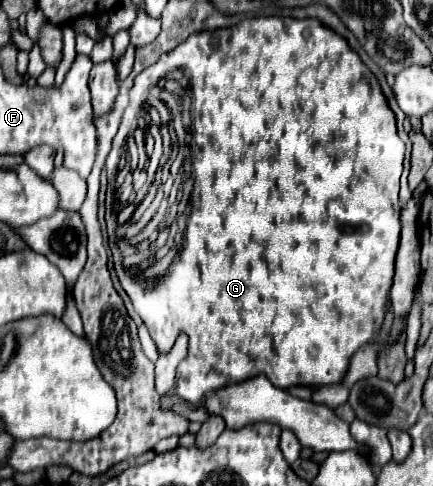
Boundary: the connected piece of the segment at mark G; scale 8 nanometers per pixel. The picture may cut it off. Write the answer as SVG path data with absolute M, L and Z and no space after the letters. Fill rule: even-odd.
M258 17L258 19L246 19L232 29L216 29L212 33L202 31L202 33L190 35L172 53L160 57L160 61L156 65L144 69L134 79L134 87L130 89L130 105L122 115L118 133L112 141L112 151L106 159L108 184L105 206L108 245L112 252L114 269L120 279L120 285L126 291L126 295L130 297L134 311L140 315L142 323L148 327L148 333L154 339L158 353L168 353L180 333L188 335L188 355L178 365L178 383L176 383L176 391L184 401L188 401L190 405L198 405L206 393L222 389L226 385L242 383L242 381L252 379L260 373L266 375L268 381L278 389L288 389L292 385L324 387L324 385L342 383L342 379L346 377L346 371L348 371L350 357L358 351L358 347L370 343L374 339L376 331L382 329L386 305L390 301L388 293L392 287L394 259L396 259L398 241L400 241L398 191L400 191L400 175L404 169L402 163L404 163L404 143L400 141L400 137L396 133L394 113L390 111L376 77L370 73L368 67L364 67L364 63L348 47L344 37L340 37L332 29L320 25L316 19ZM174 69L180 69L188 77L190 93L192 93L192 105L190 105L190 117L192 117L191 172L194 181L190 195L192 211L186 221L182 249L178 251L174 263L170 265L168 277L162 277L158 281L138 283L124 269L122 254L117 245L115 179L118 175L118 163L122 157L122 149L126 145L126 139L138 127L138 117L140 117L140 111L148 99L148 91L154 85L158 85L158 81L164 79L166 73L170 73Z

